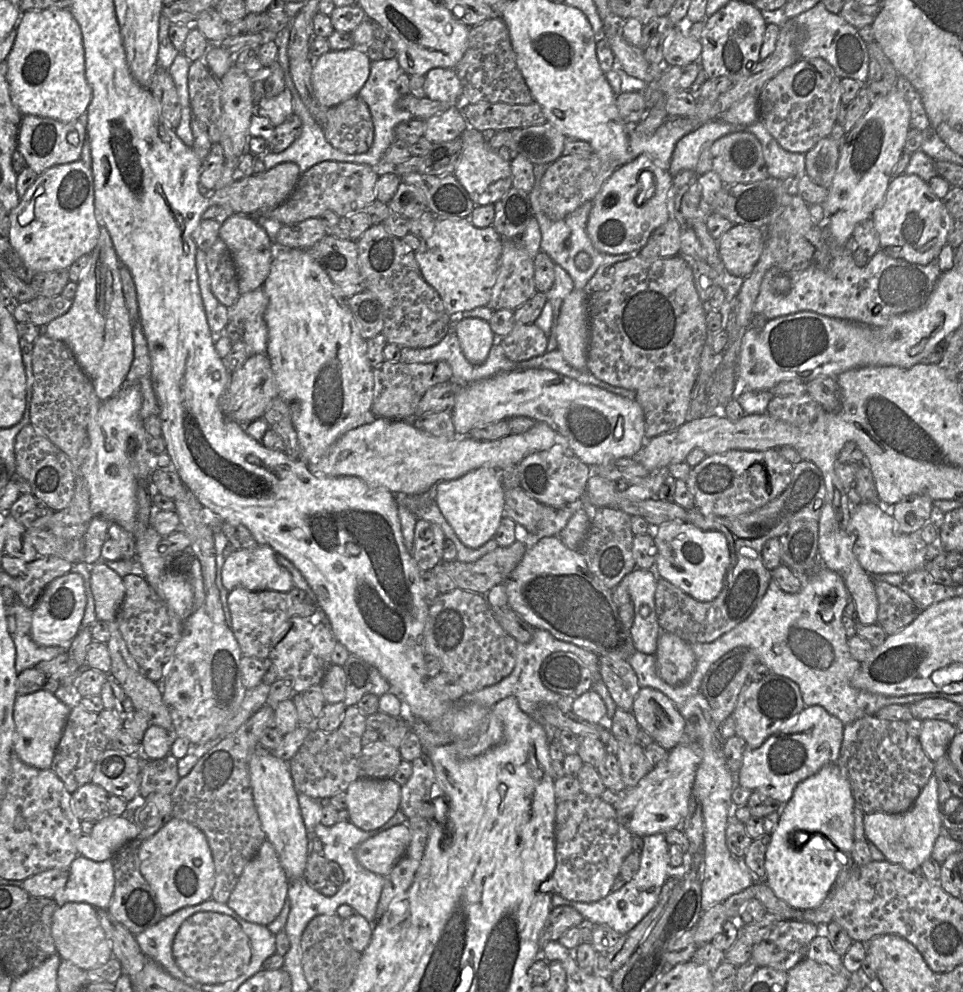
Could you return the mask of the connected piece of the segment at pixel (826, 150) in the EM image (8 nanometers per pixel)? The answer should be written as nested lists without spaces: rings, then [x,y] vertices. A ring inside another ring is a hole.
[[[830,136],[821,139],[805,154],[805,174],[815,184],[829,189],[839,156],[840,146]]]

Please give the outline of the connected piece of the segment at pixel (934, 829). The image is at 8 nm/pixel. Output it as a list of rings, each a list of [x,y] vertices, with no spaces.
[[[933,774],[912,807],[902,813],[874,812],[864,814],[864,831],[868,842],[873,843],[891,863],[915,872],[931,857],[936,839],[942,828],[938,803],[938,780]]]

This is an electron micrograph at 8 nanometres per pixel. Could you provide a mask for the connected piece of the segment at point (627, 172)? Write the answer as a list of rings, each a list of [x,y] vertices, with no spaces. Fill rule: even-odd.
[[[641,154],[618,167],[593,199],[587,223],[588,236],[593,246],[610,255],[640,251],[646,245],[649,236],[671,218],[668,211],[668,197],[671,196],[672,180],[669,171],[656,165],[647,154]],[[645,174],[651,179],[649,189],[640,195],[645,201],[636,204],[639,179]]]

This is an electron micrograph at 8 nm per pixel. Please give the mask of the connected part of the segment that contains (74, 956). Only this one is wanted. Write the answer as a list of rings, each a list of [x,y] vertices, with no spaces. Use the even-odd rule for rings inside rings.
[[[68,902],[59,906],[52,917],[52,937],[57,954],[88,971],[104,965],[113,957],[112,946],[97,917],[97,909],[86,902]]]

